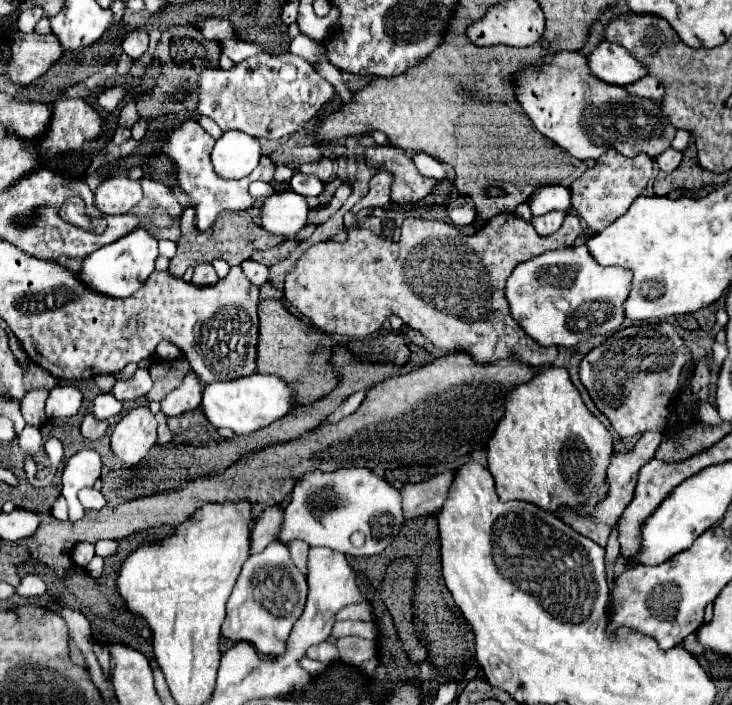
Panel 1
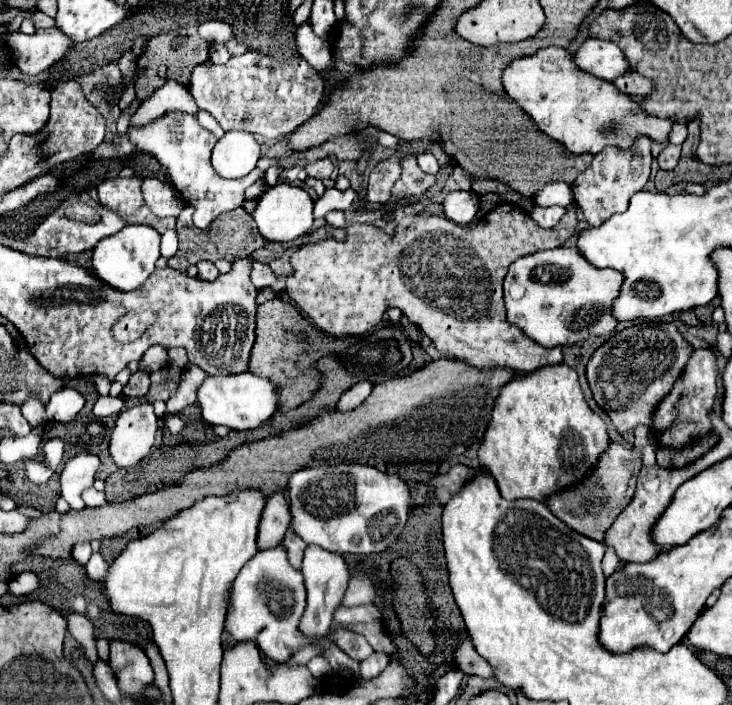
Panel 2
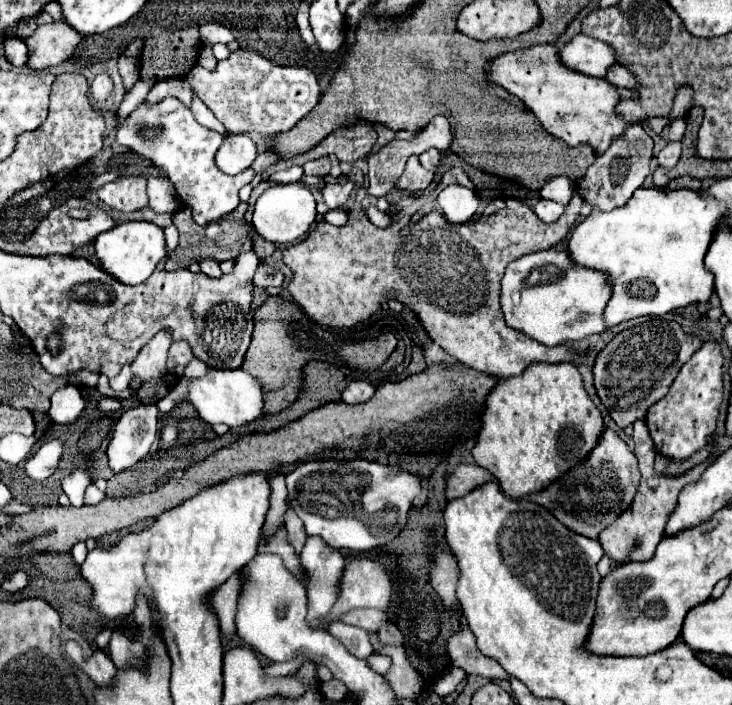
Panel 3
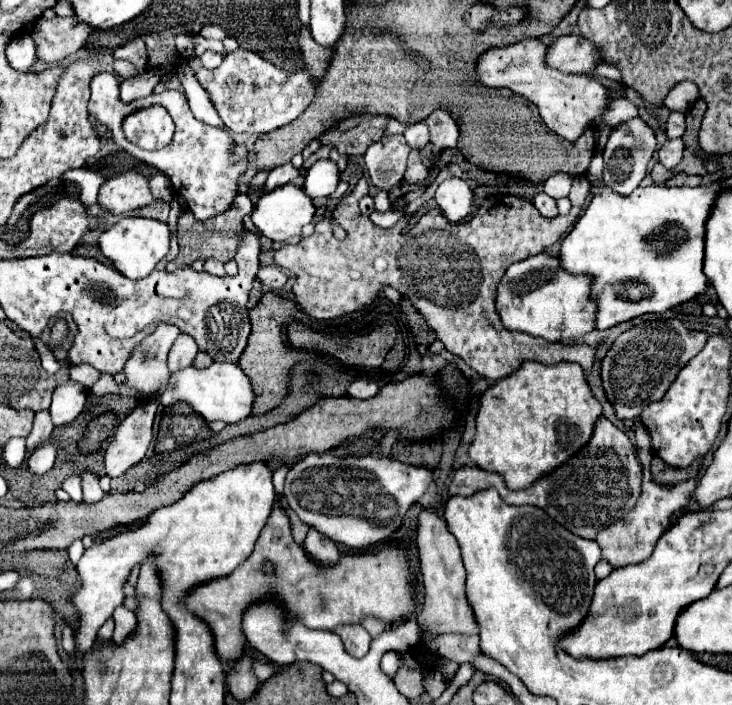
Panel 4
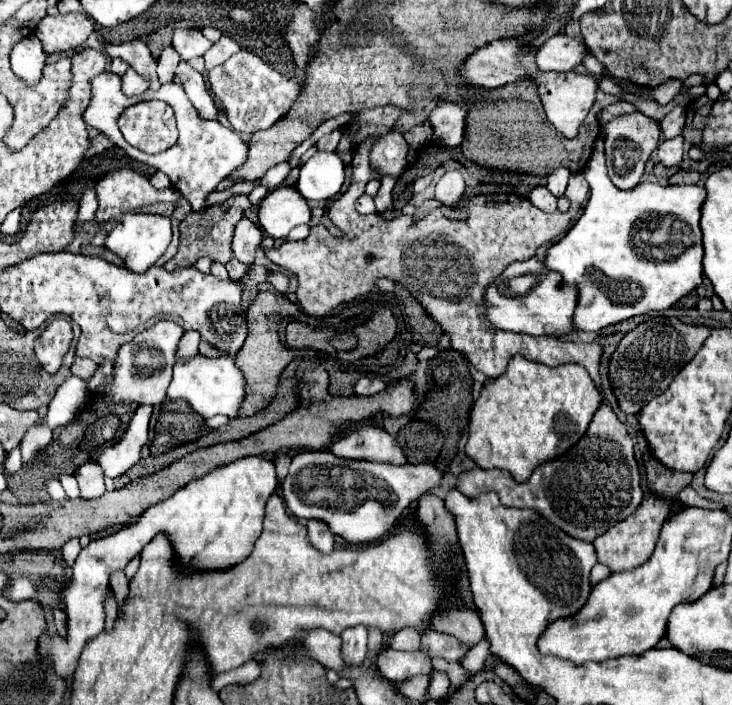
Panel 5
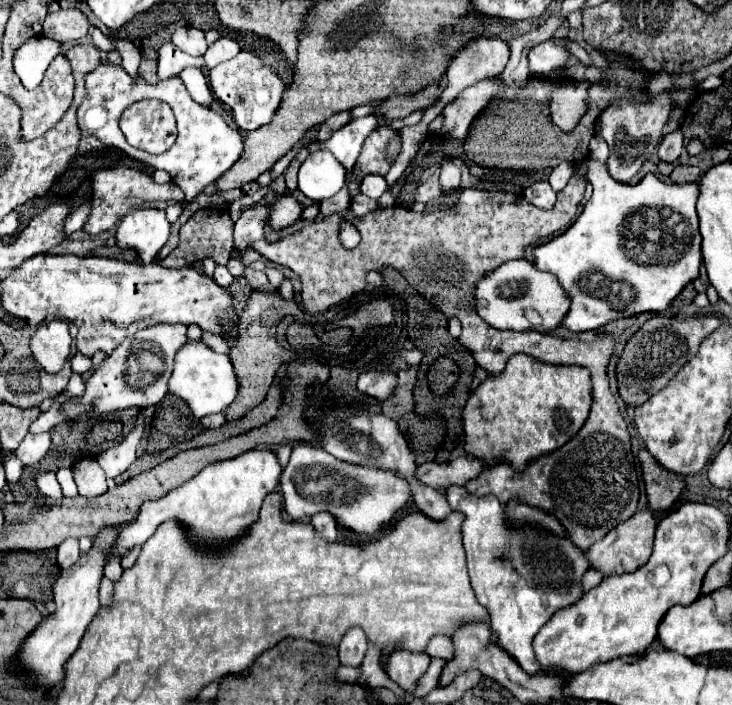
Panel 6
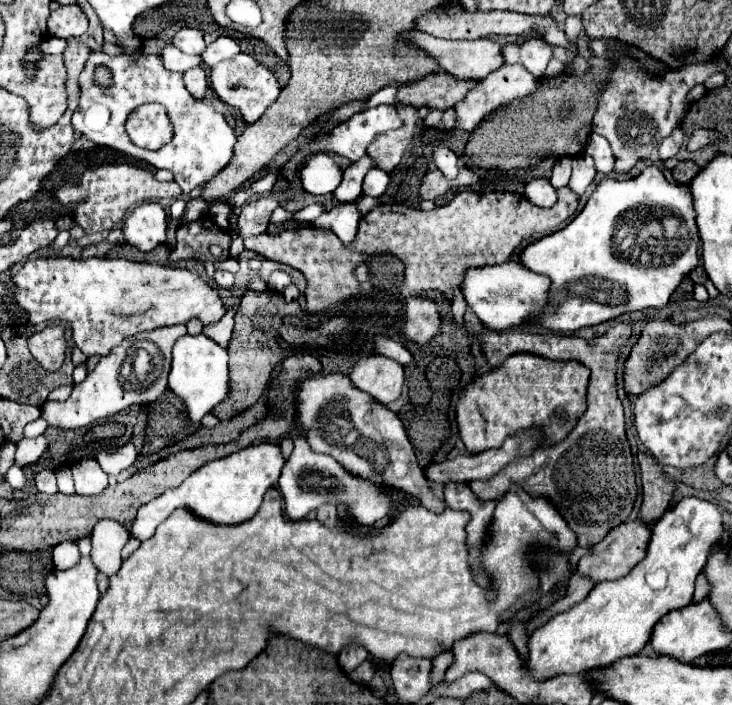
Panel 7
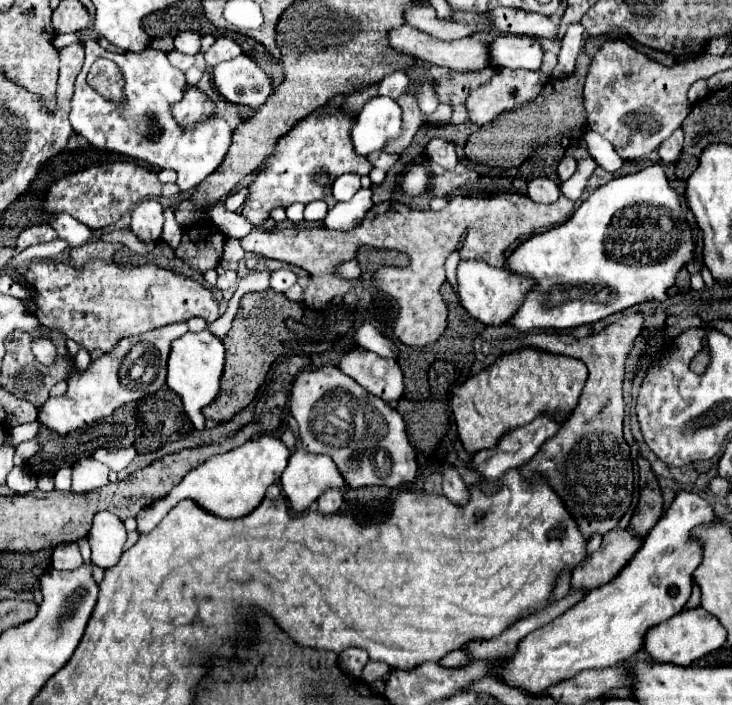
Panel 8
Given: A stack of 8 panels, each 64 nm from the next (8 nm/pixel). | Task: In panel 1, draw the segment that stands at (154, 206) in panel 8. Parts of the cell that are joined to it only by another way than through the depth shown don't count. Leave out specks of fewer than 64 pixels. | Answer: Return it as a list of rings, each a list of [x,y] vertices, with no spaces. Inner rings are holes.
[[[134,228],[128,236],[122,236],[120,240],[100,246],[96,252],[92,252],[84,260],[84,266],[78,272],[78,276],[80,276],[80,280],[84,280],[84,284],[88,284],[96,292],[102,292],[106,296],[128,298],[154,272],[156,258],[158,258],[158,238],[154,234],[150,234],[146,228]]]

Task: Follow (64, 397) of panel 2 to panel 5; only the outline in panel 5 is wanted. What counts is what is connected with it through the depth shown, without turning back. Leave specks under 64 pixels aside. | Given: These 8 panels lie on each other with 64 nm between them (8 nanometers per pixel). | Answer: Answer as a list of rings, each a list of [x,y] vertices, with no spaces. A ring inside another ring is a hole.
[[[70,376],[56,392],[48,406],[48,414],[40,418],[42,426],[58,428],[68,424],[86,404],[88,400],[88,388],[86,382],[78,376]]]

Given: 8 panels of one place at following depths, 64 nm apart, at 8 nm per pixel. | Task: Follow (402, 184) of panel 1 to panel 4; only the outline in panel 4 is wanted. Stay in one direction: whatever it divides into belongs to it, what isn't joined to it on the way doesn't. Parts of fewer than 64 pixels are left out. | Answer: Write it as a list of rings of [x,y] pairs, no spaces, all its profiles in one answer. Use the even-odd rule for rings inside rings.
[[[412,150],[410,156],[408,156],[408,170],[406,170],[406,174],[404,174],[404,180],[420,184],[426,176],[428,176],[428,168],[422,164],[420,152],[418,152],[418,150]]]

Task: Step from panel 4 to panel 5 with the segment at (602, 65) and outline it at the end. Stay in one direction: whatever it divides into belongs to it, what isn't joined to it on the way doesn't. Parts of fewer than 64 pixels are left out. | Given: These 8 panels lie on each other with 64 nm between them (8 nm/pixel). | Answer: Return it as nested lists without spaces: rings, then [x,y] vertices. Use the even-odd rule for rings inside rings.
[[[590,52],[584,54],[584,66],[586,66],[586,70],[588,70],[592,76],[600,76],[600,74],[604,74],[604,66],[602,66]]]

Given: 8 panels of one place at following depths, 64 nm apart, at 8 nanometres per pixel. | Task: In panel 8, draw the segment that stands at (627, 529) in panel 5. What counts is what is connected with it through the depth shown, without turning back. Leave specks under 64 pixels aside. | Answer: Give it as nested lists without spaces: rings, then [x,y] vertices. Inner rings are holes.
[[[614,530],[608,532],[602,538],[600,546],[600,556],[598,558],[586,558],[570,578],[570,588],[572,590],[592,590],[608,580],[612,580],[624,564],[634,556],[634,552],[640,548],[642,540],[632,536],[626,530]]]

